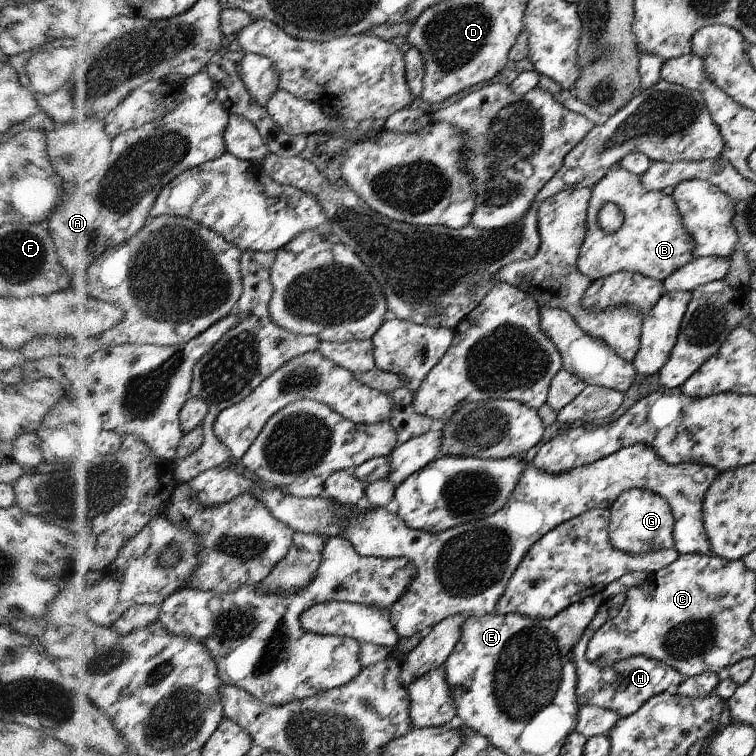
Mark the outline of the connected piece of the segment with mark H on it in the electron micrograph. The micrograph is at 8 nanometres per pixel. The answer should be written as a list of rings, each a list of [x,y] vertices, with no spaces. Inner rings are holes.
[[[620,593],[605,599],[600,604],[600,608],[598,608],[598,612],[596,612],[592,622],[584,630],[584,634],[580,637],[578,644],[572,649],[572,660],[574,660],[576,669],[576,700],[578,700],[579,706],[599,706],[616,712],[620,718],[634,714],[656,694],[669,690],[675,691],[676,687],[687,679],[675,667],[668,666],[667,663],[658,662],[655,658],[648,658],[647,656],[626,658],[626,660],[616,662],[616,664],[606,666],[606,668],[598,668],[587,659],[587,646],[590,644],[591,638],[595,636],[595,632],[603,624],[606,624],[606,621],[611,621],[612,618],[618,616],[626,600],[626,593]]]

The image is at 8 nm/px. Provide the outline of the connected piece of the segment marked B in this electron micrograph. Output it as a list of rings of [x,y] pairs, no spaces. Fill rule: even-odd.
[[[616,166],[608,170],[591,188],[587,236],[578,256],[580,279],[594,282],[620,271],[628,271],[663,281],[697,258],[692,234],[688,234],[684,228],[683,215],[671,191],[646,190],[640,177]],[[608,202],[616,204],[624,214],[624,224],[614,234],[606,234],[598,222],[600,208]]]

